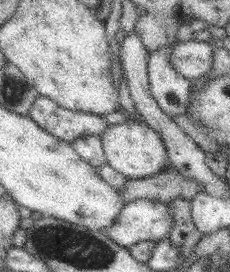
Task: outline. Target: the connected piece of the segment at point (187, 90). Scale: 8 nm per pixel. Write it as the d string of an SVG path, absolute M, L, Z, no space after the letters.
M179 43L168 44L160 50L156 50L151 55L149 63L150 72L150 87L153 96L157 99L159 107L168 114L169 117L185 116L189 111L189 106L192 104L192 87L193 81L185 78L172 64L170 56L172 55L173 47Z

